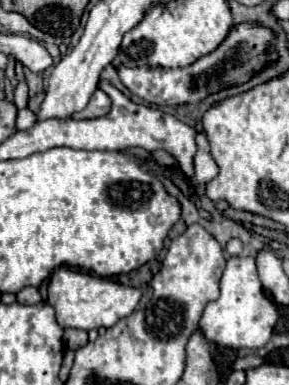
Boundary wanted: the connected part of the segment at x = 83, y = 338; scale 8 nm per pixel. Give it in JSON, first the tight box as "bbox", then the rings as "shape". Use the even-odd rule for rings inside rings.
{"bbox":[63,329,87,351],"shape":[[[67,329],[63,335],[63,341],[65,341],[67,349],[77,351],[79,347],[83,347],[87,343],[87,333],[81,329]]]}

